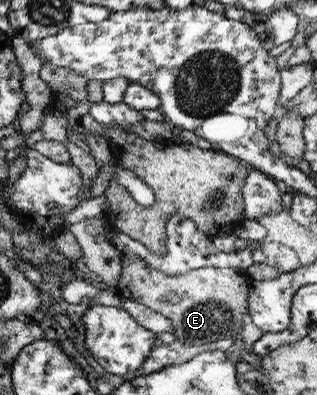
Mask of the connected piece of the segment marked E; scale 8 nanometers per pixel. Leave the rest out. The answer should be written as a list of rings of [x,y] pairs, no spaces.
[[[127,255],[115,288],[121,300],[140,302],[169,318],[178,342],[204,347],[223,338],[239,338],[243,314],[249,309],[249,283],[245,271],[237,268],[205,267],[185,274],[165,274],[147,267],[140,257]]]

